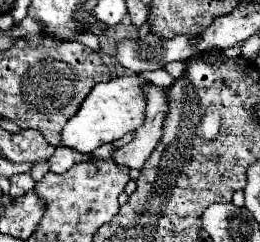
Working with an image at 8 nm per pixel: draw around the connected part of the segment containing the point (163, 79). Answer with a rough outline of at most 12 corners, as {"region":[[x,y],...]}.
{"region":[[167,70],[143,72],[147,80],[155,86],[169,88],[175,78]]}

